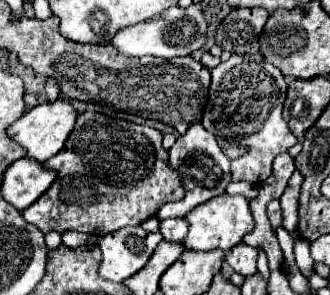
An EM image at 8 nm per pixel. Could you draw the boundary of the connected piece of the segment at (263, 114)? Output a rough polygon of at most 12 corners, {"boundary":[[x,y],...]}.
{"boundary":[[260,51],[212,69],[202,125],[248,145],[232,181],[264,183],[298,143],[288,83]]}

